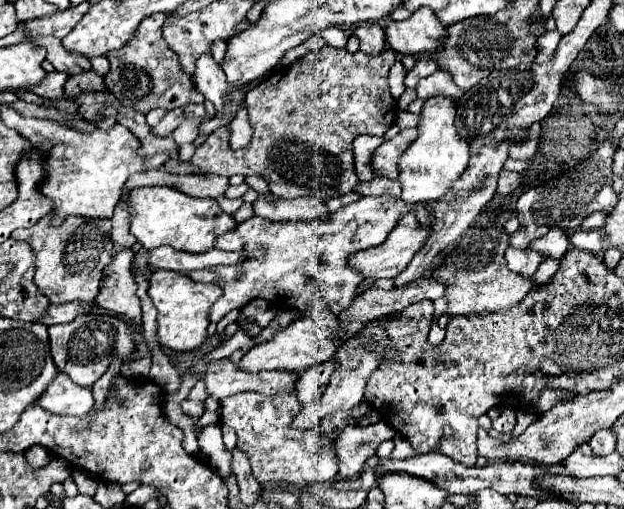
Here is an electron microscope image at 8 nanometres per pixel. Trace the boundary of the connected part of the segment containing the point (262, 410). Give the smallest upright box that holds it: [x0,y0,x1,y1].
[220,391,350,489]

